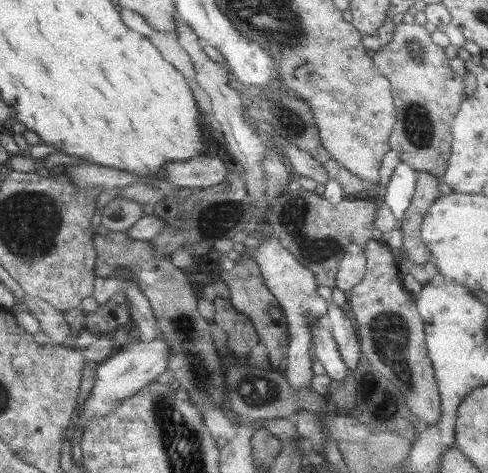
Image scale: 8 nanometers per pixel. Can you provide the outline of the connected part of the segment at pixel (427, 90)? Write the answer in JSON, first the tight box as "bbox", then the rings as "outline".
{"bbox":[372,23,467,178],"outline":[[[397,23],[393,30],[393,38],[383,49],[375,51],[372,57],[376,68],[390,81],[392,99],[395,99],[396,124],[389,136],[389,147],[395,150],[400,161],[406,163],[417,172],[426,171],[442,178],[448,168],[451,155],[451,126],[460,105],[467,99],[464,90],[464,78],[449,65],[449,58],[444,49],[433,43],[429,31],[424,26]]]}

